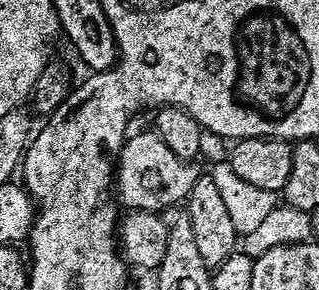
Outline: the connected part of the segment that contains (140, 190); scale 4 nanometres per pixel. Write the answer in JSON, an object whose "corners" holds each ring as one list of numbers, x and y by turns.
{"corners":[[156,131,137,133,128,138,119,150,119,160,115,166,115,193,121,196,120,204,126,210,146,209,152,213,166,211,188,198,195,187,199,170,195,164,173,154,171,148]]}

